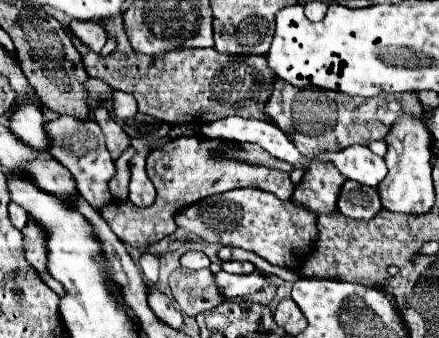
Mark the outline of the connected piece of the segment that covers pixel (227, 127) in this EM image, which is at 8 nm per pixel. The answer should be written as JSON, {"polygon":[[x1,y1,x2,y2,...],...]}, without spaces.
{"polygon":[[227,117,227,119,217,119,213,123,205,123,199,129,205,137,229,139,237,143,257,143,265,151,273,153,277,159,301,161,305,167,309,165,309,159,299,155,299,151,295,149,295,145,289,143,283,131,265,121,255,121,245,117]]}

